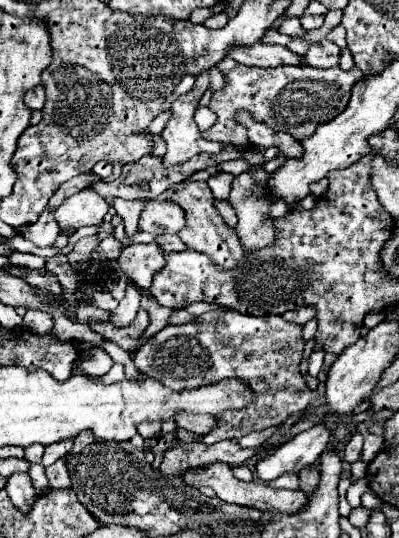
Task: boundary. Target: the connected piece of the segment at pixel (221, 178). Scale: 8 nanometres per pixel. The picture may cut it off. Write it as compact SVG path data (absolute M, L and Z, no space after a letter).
M219 172L215 176L209 178L209 188L213 192L213 198L215 200L225 200L229 196L229 188L231 188L231 182L233 182L233 174L227 174L227 172Z

